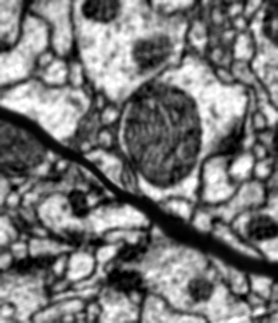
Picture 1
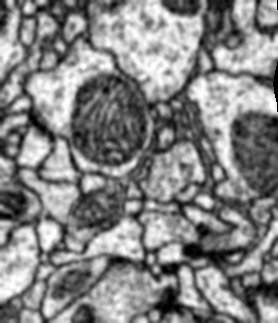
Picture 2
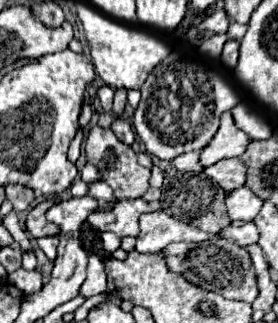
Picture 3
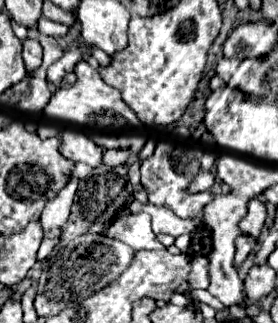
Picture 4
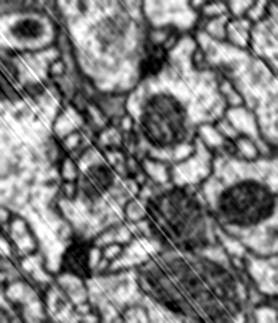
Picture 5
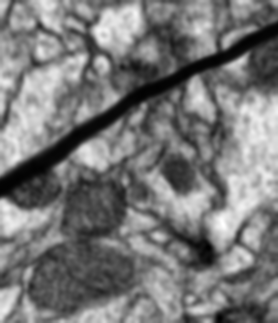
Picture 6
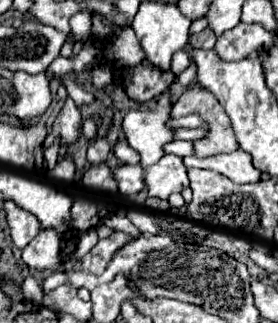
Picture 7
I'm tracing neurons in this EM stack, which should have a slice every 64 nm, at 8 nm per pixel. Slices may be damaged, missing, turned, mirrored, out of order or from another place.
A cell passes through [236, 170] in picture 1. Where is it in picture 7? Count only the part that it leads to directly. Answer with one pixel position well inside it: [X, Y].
[180, 148]

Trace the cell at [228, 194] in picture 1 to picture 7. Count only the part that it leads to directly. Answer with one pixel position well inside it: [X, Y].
[169, 177]

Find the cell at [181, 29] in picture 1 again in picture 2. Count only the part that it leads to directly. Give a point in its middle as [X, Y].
[154, 33]

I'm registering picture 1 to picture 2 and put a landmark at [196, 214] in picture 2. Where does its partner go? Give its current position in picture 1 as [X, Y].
[87, 203]

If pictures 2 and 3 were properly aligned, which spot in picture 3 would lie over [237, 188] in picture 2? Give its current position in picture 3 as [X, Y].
[52, 170]

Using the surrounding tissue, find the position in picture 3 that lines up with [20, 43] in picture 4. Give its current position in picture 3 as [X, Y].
[239, 44]

